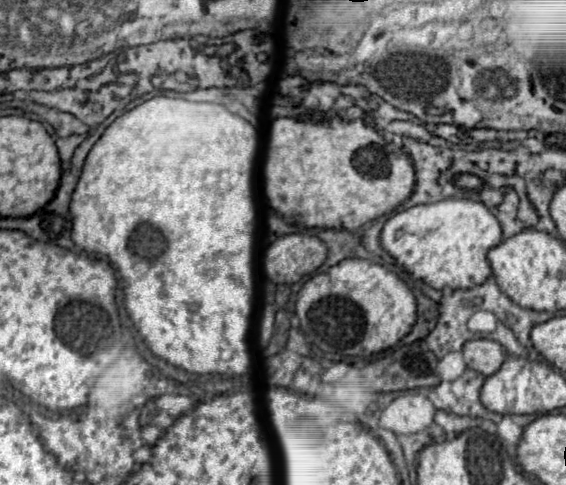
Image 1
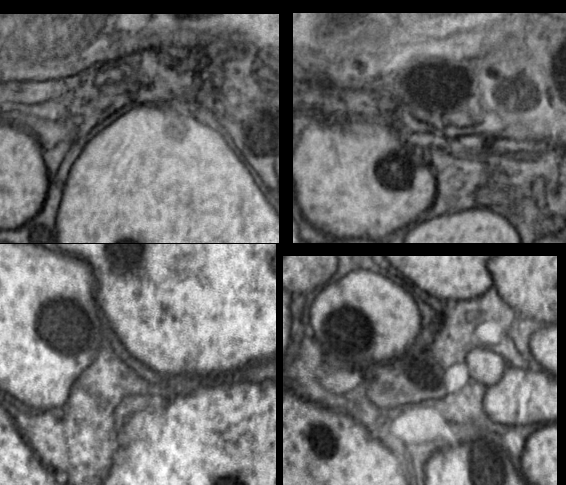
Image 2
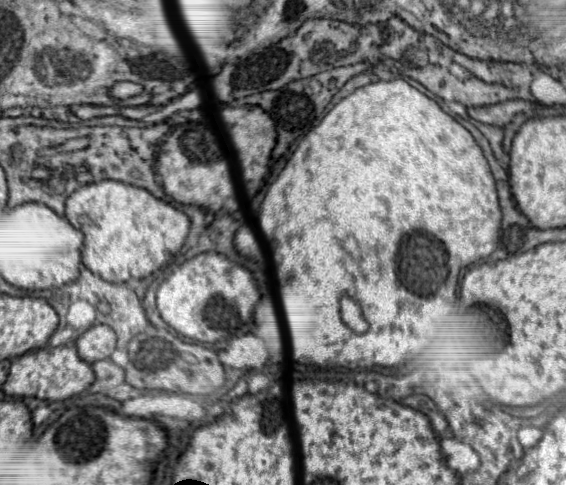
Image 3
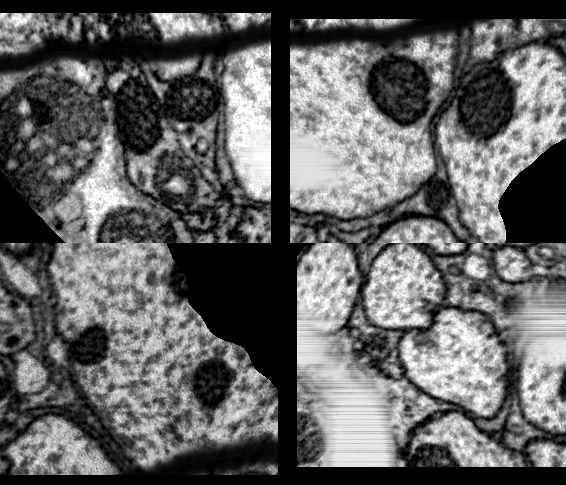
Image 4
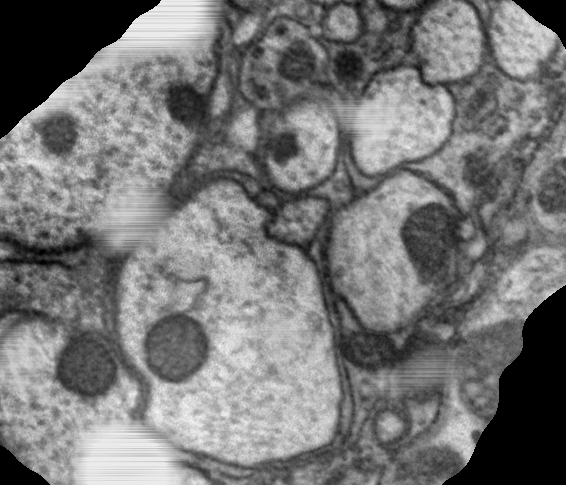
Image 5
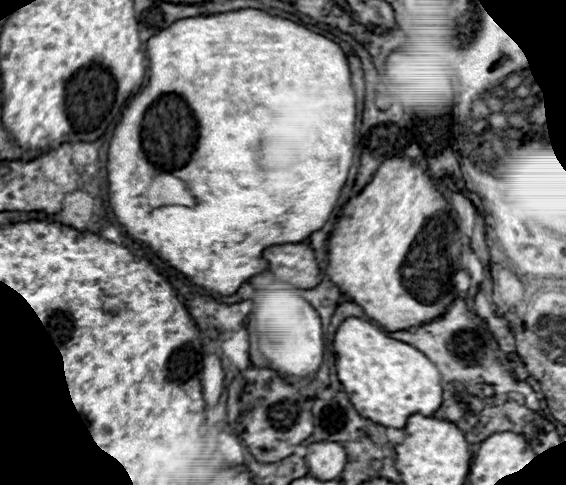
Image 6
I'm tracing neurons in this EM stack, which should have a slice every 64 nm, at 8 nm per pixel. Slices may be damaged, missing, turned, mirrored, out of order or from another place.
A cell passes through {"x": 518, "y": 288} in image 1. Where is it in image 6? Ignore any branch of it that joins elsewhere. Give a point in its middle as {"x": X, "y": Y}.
{"x": 431, "y": 461}

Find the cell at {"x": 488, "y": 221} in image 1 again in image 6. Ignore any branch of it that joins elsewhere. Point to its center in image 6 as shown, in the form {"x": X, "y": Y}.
{"x": 382, "y": 377}

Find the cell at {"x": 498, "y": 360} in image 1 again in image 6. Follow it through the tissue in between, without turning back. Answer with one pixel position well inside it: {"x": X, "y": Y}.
{"x": 326, "y": 459}

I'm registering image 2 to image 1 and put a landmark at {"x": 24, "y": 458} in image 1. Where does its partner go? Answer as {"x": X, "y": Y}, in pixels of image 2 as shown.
{"x": 10, "y": 459}

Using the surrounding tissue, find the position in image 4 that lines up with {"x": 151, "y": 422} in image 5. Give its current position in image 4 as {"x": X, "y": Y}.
{"x": 429, "y": 171}

